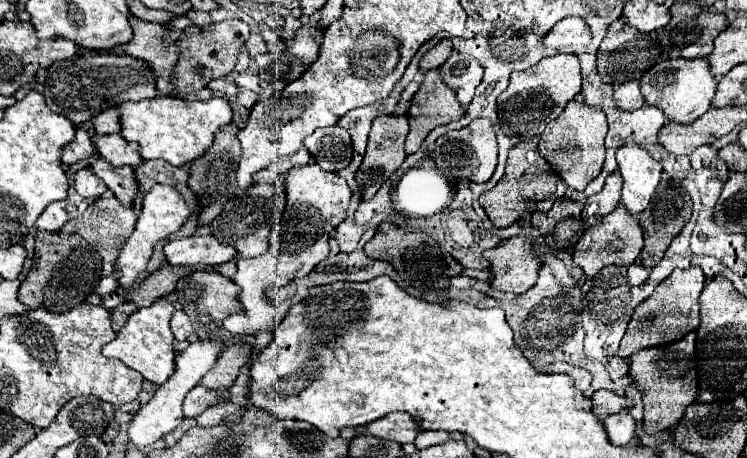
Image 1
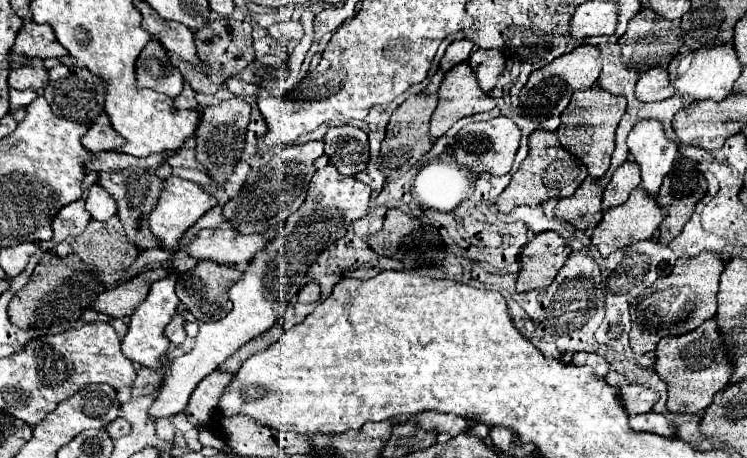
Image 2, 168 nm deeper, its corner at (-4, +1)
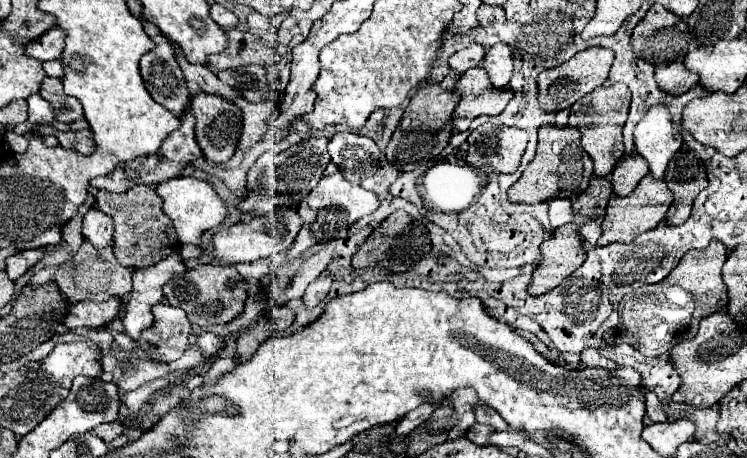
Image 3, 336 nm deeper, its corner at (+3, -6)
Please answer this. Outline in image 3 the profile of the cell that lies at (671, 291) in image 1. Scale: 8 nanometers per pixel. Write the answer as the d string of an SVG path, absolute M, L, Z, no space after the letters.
M716 240L704 250L688 250L678 266L662 282L624 296L618 304L618 328L624 334L624 340L640 354L656 358L666 354L682 340L692 338L702 318L726 308L728 304L726 286L722 282L722 266L726 256L728 250Z

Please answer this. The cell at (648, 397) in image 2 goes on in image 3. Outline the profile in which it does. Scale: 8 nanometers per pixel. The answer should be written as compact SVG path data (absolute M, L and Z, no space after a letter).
M644 390L644 400L646 400L646 416L652 422L666 422L666 414L664 414L664 408L658 396L650 390Z

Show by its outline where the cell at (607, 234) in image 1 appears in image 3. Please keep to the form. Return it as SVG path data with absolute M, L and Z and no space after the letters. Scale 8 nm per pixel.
M644 176L638 182L638 188L626 196L626 198L618 198L614 196L606 208L606 216L602 220L602 236L598 238L598 246L608 246L612 242L620 242L620 244L630 244L638 234L648 232L652 228L658 226L658 222L664 218L666 210L672 204L672 192L668 192L664 180L652 180L652 176Z

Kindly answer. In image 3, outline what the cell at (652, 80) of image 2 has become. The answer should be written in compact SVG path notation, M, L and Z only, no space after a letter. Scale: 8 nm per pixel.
M668 64L656 68L656 82L670 96L680 96L688 92L694 84L698 84L696 74L686 70L682 64Z

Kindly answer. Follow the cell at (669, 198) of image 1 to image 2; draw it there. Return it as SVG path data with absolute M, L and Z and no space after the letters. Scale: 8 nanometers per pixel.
M679 155L657 193L657 201L665 209L665 219L659 225L661 243L669 243L677 237L677 233L681 233L705 191L707 181L699 173L697 163Z

